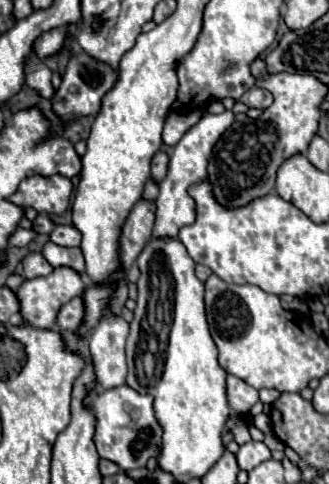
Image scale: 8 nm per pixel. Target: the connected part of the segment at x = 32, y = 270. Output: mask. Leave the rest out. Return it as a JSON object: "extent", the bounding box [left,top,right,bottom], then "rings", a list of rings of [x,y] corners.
{"extent":[23,253,53,279],"rings":[[[29,253],[29,255],[23,259],[23,277],[25,277],[25,279],[49,275],[51,271],[53,271],[53,267],[45,261],[45,257],[43,257],[41,253]]]}

